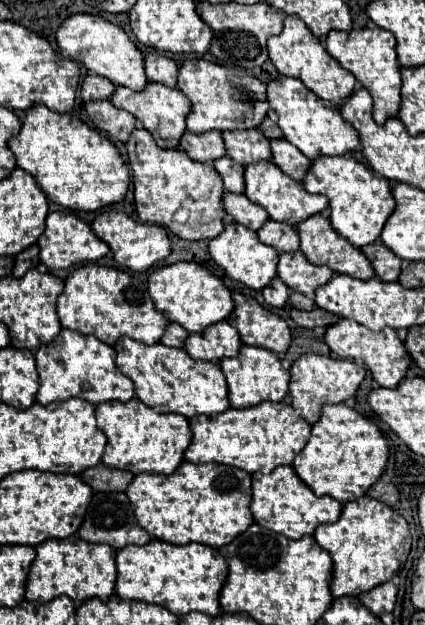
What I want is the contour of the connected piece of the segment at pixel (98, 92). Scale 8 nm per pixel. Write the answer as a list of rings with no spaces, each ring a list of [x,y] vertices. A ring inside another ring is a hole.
[[[88,74],[82,82],[82,88],[80,88],[80,94],[82,94],[82,100],[84,102],[90,102],[90,100],[104,100],[104,98],[110,98],[110,94],[114,92],[114,84],[104,78],[104,76],[96,76],[96,74]]]

